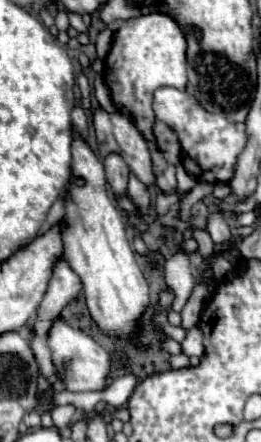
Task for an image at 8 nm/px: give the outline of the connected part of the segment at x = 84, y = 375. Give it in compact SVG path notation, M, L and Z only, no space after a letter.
M57 319L49 331L47 343L53 353L53 365L65 365L65 385L69 391L103 391L107 387L107 379L111 377L111 355L87 333Z

